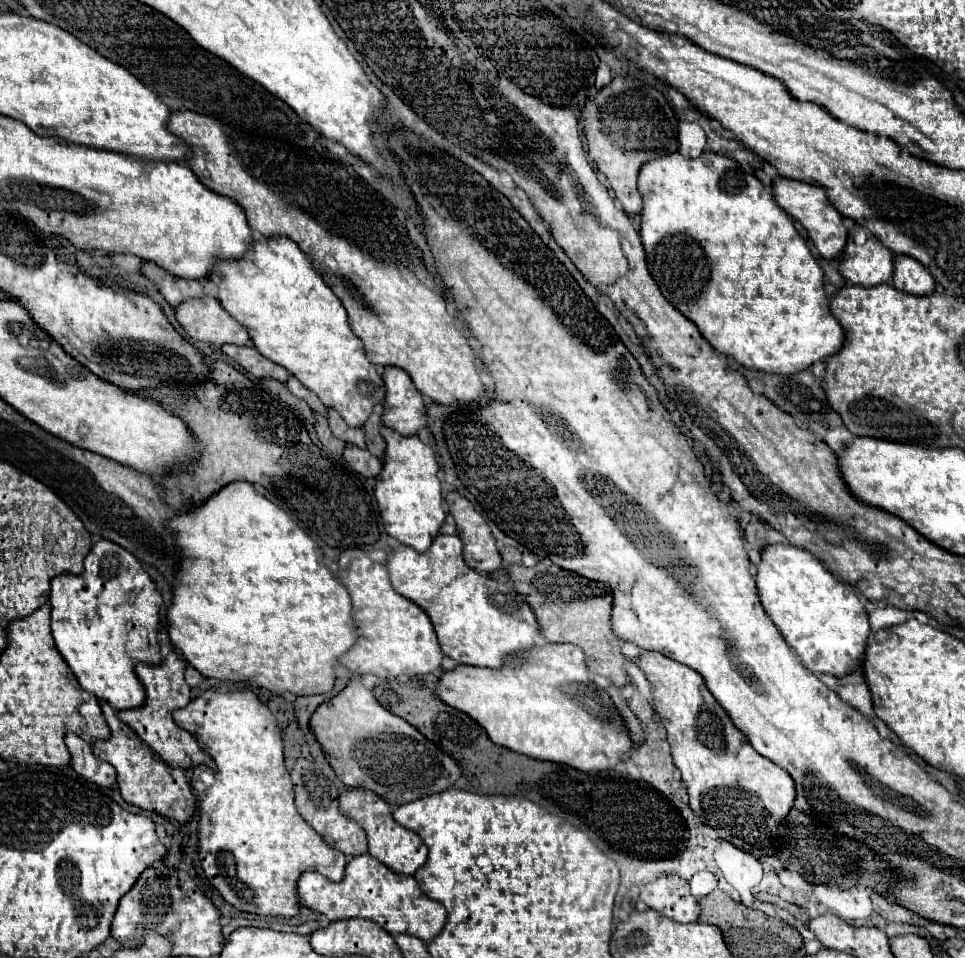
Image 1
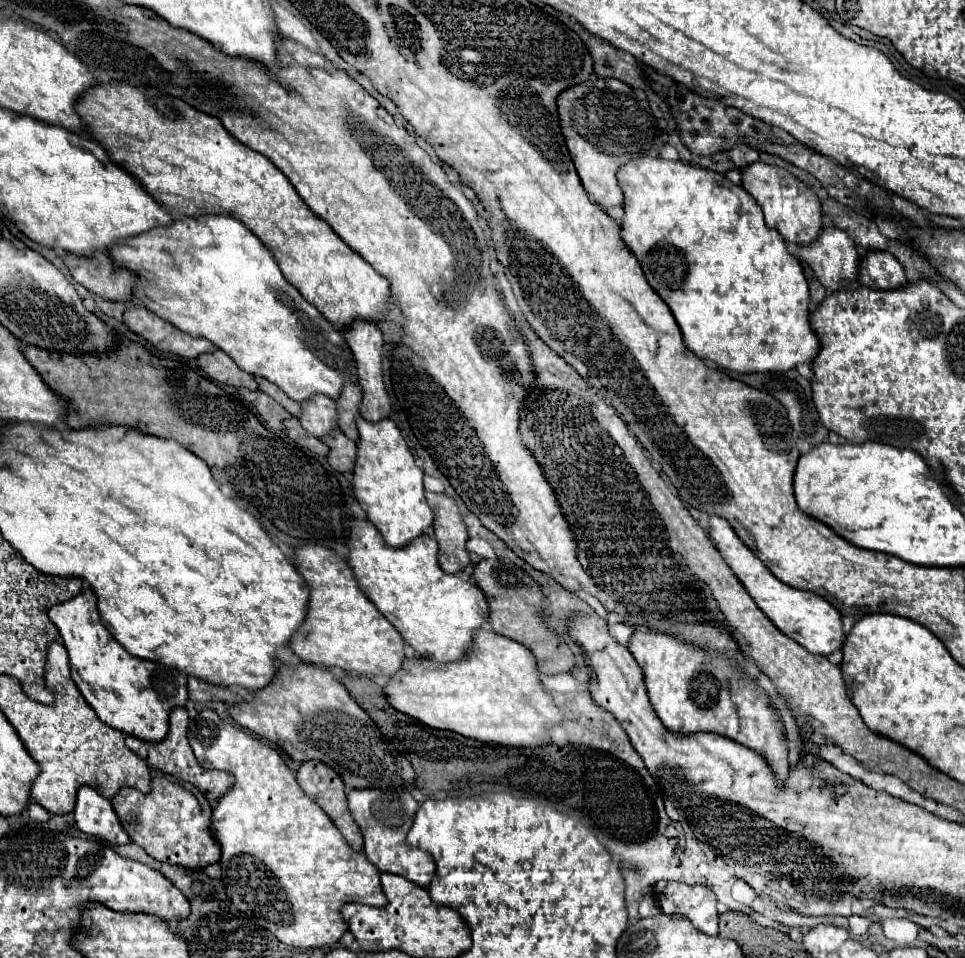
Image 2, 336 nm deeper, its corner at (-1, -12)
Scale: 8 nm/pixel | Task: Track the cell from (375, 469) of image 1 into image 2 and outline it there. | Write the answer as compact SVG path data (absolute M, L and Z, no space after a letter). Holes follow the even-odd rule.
M336 429L336 433L330 433L328 437L322 437L322 441L330 447L328 463L340 473L352 473L356 465L356 443L344 437L340 429Z

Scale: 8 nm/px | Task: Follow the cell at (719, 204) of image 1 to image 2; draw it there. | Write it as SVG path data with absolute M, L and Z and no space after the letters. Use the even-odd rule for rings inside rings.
M640 157L634 159L618 169L618 183L624 191L624 221L622 221L622 239L626 247L636 255L636 259L642 265L642 271L650 283L650 287L664 299L664 303L670 307L686 347L698 355L700 359L714 361L722 369L730 369L736 373L780 373L790 371L800 363L812 363L812 359L818 355L820 341L816 333L810 327L810 309L808 309L808 283L802 273L800 261L788 253L786 243L782 235L776 229L770 229L764 223L762 209L756 205L756 199L746 193L744 187L734 185L726 175L714 173L710 169L694 167L690 163L682 161L666 161L666 159L652 159L652 157Z

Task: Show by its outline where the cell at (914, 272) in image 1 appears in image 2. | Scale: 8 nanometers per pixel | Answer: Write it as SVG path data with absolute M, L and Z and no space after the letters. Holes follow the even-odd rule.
M870 251L860 263L860 283L872 289L900 289L908 285L902 265L892 253Z

